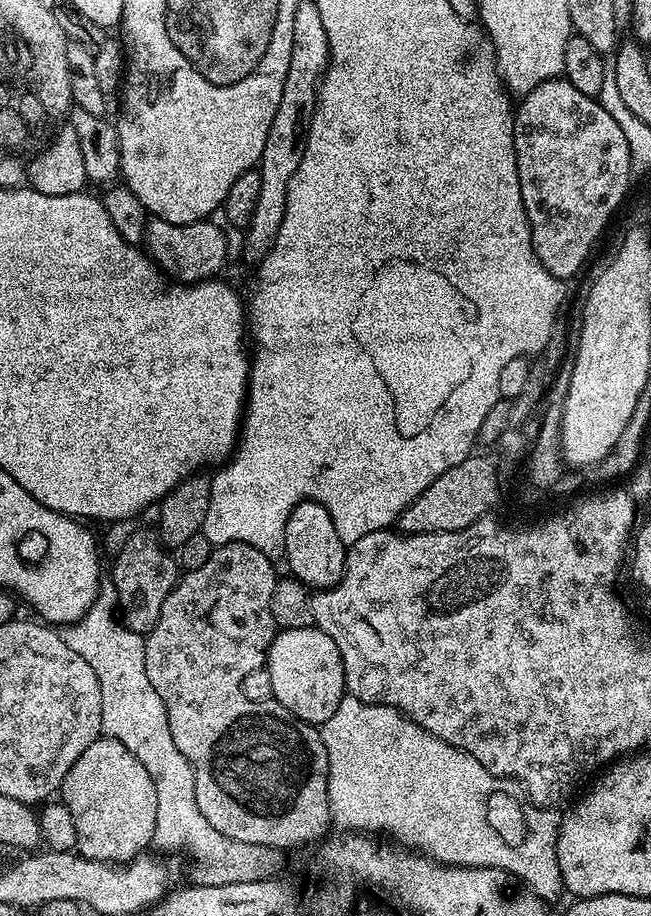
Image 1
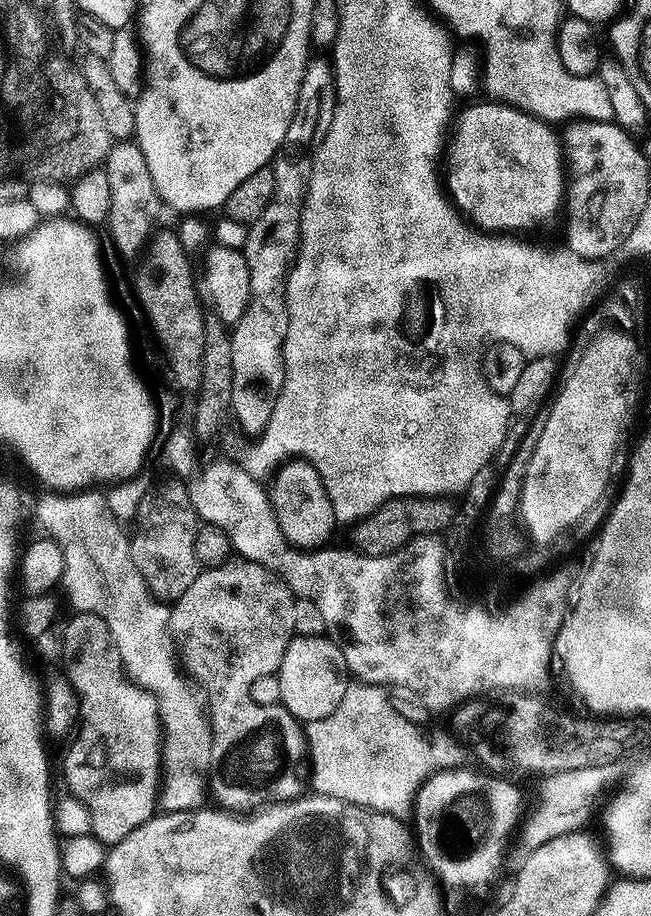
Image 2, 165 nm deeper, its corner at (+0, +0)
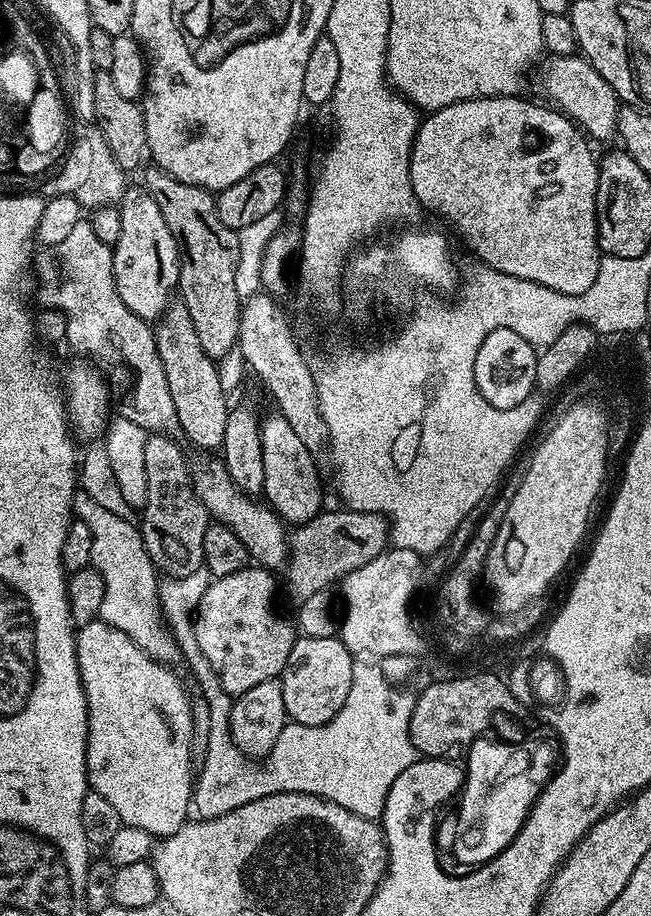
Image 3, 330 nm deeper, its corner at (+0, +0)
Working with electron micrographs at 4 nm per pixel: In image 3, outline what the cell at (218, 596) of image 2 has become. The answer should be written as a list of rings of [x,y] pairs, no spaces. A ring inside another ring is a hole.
[[[247,566],[238,570],[236,573],[226,574],[225,577],[215,578],[209,583],[206,594],[202,594],[200,606],[196,610],[194,623],[196,625],[196,637],[198,638],[198,646],[202,648],[202,654],[206,654],[206,662],[210,662],[210,666],[218,674],[218,678],[222,682],[225,693],[229,697],[235,698],[241,696],[246,690],[250,690],[250,686],[258,686],[258,682],[266,682],[267,680],[275,680],[281,675],[286,666],[286,662],[290,658],[290,650],[292,643],[298,639],[297,633],[294,631],[293,625],[288,624],[282,617],[276,616],[276,612],[272,609],[272,599],[276,596],[276,580],[271,571],[263,566]]]

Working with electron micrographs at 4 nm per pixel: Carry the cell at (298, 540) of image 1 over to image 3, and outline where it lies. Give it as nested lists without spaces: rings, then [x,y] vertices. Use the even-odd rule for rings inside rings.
[[[279,414],[260,420],[262,442],[262,470],[264,471],[263,499],[281,521],[299,526],[314,518],[325,507],[324,492],[320,489],[320,472],[316,469],[317,457],[294,434],[290,422]]]

